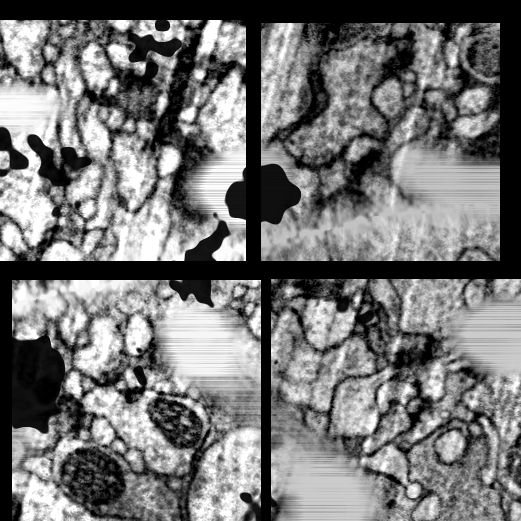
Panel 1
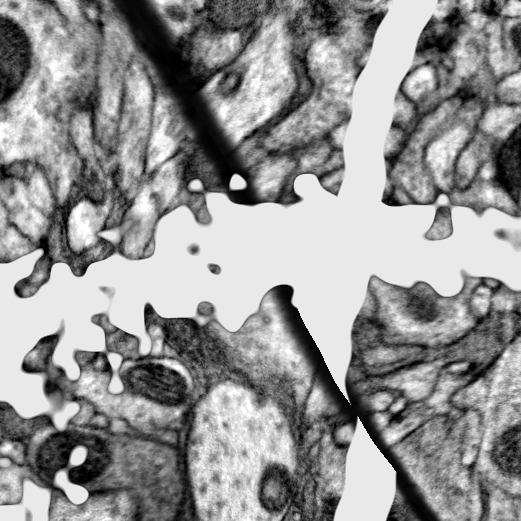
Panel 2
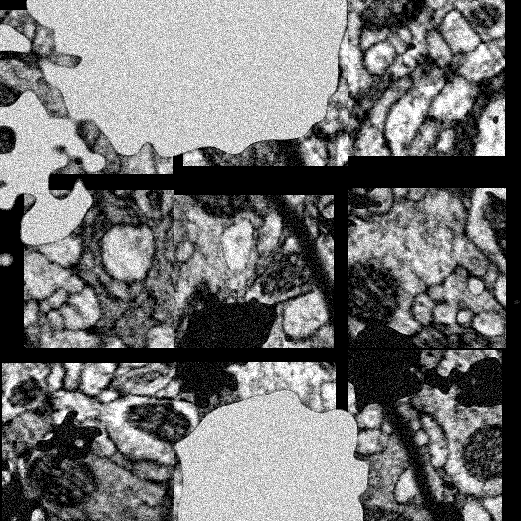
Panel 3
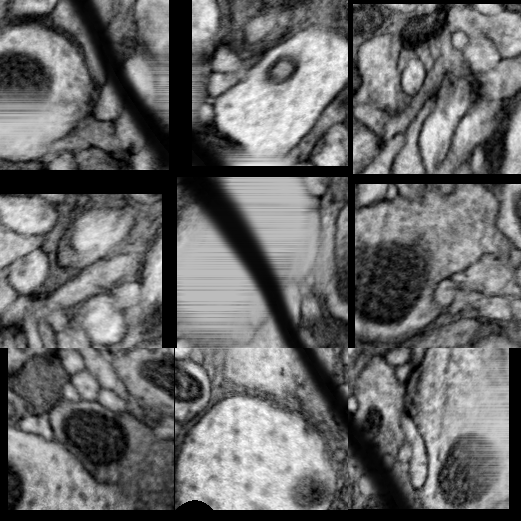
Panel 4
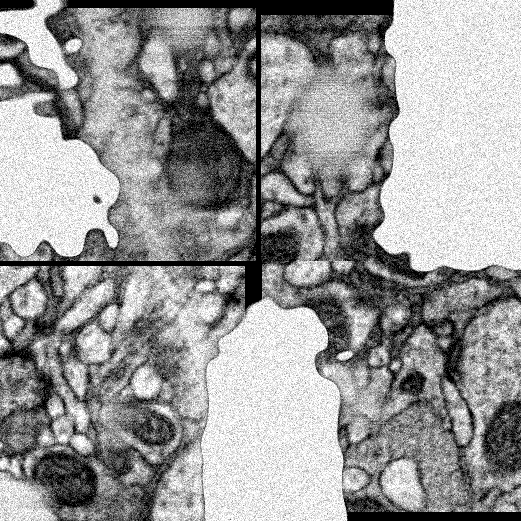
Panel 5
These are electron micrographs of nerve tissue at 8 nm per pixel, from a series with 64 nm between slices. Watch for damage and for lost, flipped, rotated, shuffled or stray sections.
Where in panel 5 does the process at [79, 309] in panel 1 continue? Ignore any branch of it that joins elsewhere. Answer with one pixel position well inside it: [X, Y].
[30, 302]

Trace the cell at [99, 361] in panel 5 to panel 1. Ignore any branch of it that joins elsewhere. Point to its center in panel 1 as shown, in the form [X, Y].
[139, 333]

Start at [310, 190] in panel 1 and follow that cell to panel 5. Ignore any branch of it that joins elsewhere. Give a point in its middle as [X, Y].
[295, 164]

